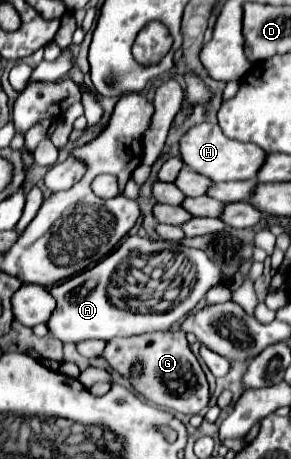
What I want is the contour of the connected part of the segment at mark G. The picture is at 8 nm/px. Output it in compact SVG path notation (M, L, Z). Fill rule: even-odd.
M178 329L146 333L146 335L128 337L128 339L120 339L120 337L112 339L108 341L102 357L108 361L110 369L116 371L118 375L126 375L134 359L140 359L142 375L134 379L134 389L140 395L144 395L148 401L156 403L158 407L174 409L186 415L196 415L210 401L210 389L208 389L206 375L186 341L186 333Z

